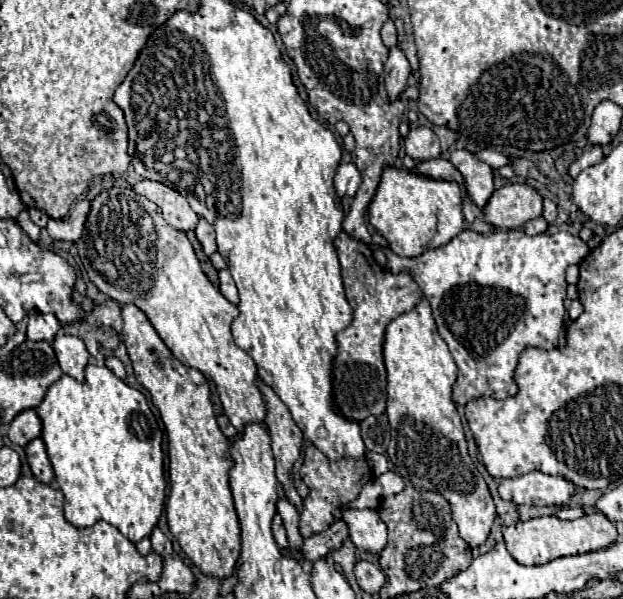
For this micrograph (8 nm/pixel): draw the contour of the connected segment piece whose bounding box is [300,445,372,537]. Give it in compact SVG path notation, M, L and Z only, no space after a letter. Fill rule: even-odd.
M308 445L304 449L304 463L300 467L300 475L302 475L304 483L310 487L310 495L304 499L304 509L300 513L302 537L312 537L316 533L326 531L334 523L332 511L338 505L358 499L360 489L372 479L372 471L370 471L366 459L340 459L336 463L330 463L314 445ZM338 495L340 495L340 501L338 501Z

